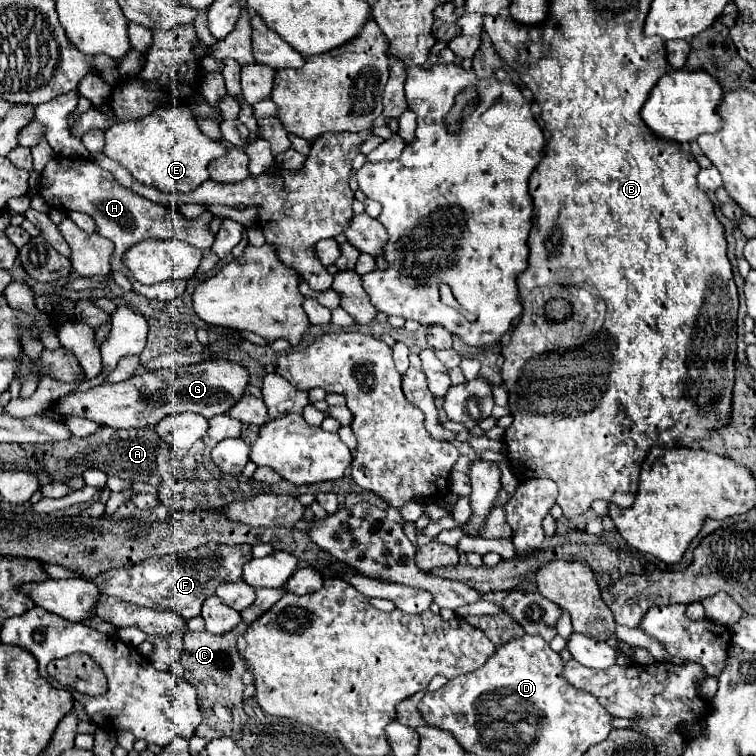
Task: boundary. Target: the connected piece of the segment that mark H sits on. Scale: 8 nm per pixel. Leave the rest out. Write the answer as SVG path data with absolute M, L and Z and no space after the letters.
M53 157L41 173L39 195L53 209L81 211L81 213L91 215L97 223L97 233L105 235L115 245L115 251L111 257L111 271L123 273L131 281L133 289L139 295L145 295L147 299L159 299L159 301L175 299L177 295L181 295L185 291L187 283L169 279L169 281L161 281L157 285L143 285L137 279L133 279L133 275L129 275L129 269L121 263L123 253L133 243L137 243L141 239L179 239L179 241L185 241L185 243L199 247L203 251L207 251L213 245L213 235L209 233L209 221L213 219L213 215L209 211L205 211L197 219L185 219L179 211L173 211L165 205L153 203L153 201L133 193L131 189L125 189L123 185L119 185L115 181L115 177L109 171L95 165L91 159Z

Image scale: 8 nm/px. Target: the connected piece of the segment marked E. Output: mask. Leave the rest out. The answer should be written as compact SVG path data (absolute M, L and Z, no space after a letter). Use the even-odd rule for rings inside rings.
M181 105L159 107L153 115L147 115L135 123L115 123L105 131L103 153L123 165L139 183L147 187L157 187L163 193L187 193L209 179L207 165L227 155L227 147L205 137L191 109L187 105Z

